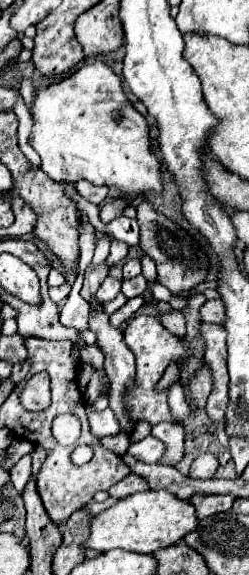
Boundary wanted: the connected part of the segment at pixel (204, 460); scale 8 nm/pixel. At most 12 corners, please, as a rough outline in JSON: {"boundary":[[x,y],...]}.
{"boundary":[[201,454],[189,468],[189,476],[213,478],[219,462],[213,454]]}

